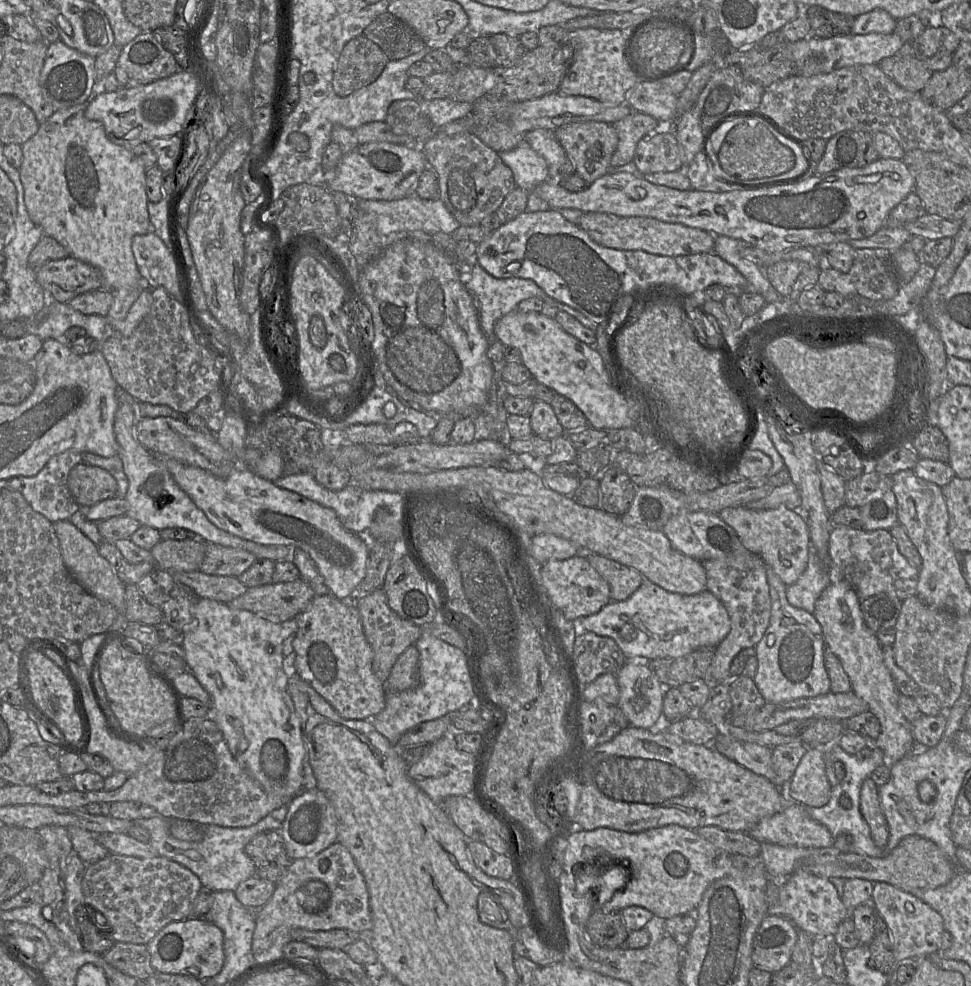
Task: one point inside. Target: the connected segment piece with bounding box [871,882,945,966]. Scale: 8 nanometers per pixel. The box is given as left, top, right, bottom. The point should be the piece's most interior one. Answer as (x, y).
(916, 929)

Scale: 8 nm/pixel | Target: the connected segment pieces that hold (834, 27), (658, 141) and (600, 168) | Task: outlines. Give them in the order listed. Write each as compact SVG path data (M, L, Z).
M818 5L802 8L802 12L805 12L810 22L810 37L819 39L850 33L855 20L855 17L833 12Z
M663 126L641 139L637 144L633 162L640 175L681 170L681 149L673 128Z
M599 121L572 122L554 130L566 156L572 160L575 172L591 184L611 171L611 159L617 148L618 136L613 125Z

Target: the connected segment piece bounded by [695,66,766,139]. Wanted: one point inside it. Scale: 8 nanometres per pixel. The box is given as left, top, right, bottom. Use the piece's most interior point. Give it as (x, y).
(727, 93)

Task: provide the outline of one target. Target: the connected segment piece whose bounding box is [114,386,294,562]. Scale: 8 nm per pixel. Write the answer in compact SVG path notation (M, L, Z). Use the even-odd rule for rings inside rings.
M121 387L116 389L117 410L114 417L114 434L119 444L119 453L125 475L128 478L128 491L125 499L128 511L125 515L137 520L141 526L157 530L181 528L193 532L205 543L214 543L224 547L241 549L254 554L258 559L293 561L293 552L287 546L262 545L232 535L209 521L191 498L176 484L172 476L155 455L143 447L137 439L136 425L141 419L139 403Z

